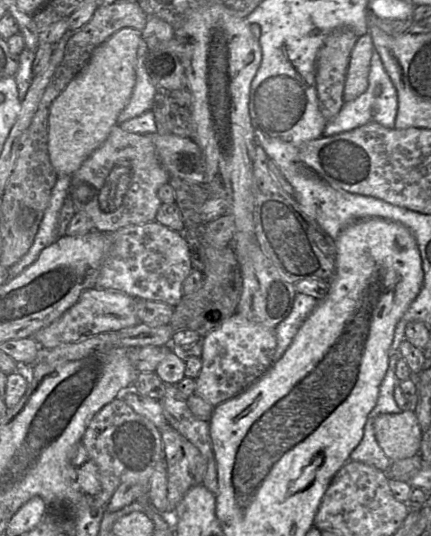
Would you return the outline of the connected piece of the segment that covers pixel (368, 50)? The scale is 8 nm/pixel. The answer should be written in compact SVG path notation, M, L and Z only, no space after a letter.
M369 33L359 37L350 57L347 70L344 102L350 102L363 94L369 85L370 63L375 48Z

